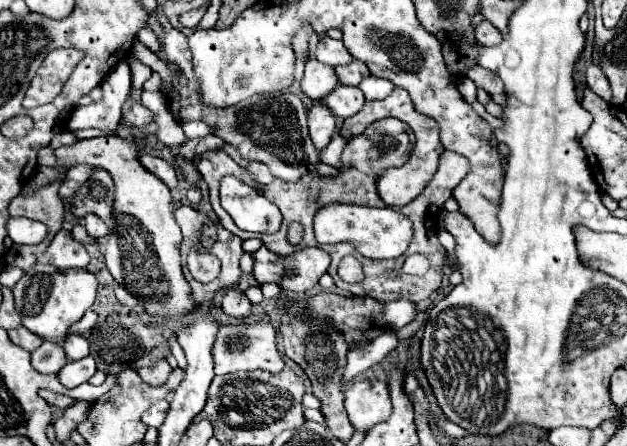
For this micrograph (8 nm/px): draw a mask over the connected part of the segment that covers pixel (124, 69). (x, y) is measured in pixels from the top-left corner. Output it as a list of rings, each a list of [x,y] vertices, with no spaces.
[[[122,59],[104,79],[102,87],[102,99],[84,105],[74,107],[68,119],[70,131],[80,131],[88,127],[98,129],[116,129],[122,117],[122,105],[126,103],[130,91],[132,91],[132,73],[126,59]]]

